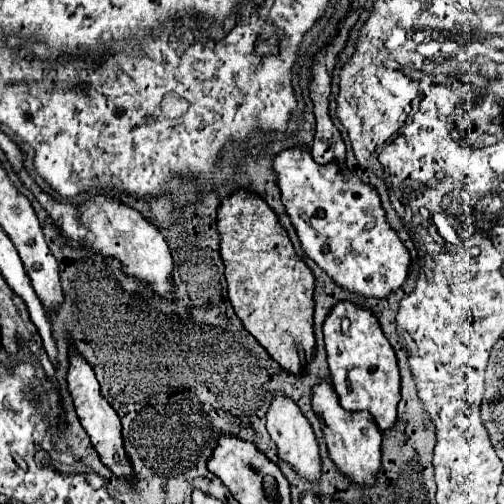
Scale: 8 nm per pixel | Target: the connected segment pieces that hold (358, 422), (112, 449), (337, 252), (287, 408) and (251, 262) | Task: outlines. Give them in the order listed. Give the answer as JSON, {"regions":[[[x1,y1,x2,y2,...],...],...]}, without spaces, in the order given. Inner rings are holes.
{"regions":[[[322,380,314,384,312,408,320,418,322,434,324,434,330,458,334,460,338,470,350,476,358,484,374,484,380,468,382,434,380,434,380,428,374,424,374,418,370,416,370,412,346,412,338,404,338,394,334,392,334,386,330,384,330,380]],[[70,348,70,368,66,374,66,382,68,382,68,392,74,400,74,408,76,414,84,426,84,430,88,432,88,436,92,438,92,444,96,448,96,452,100,454,102,462,120,478,130,478,132,476,132,466,130,460,124,452,122,446,122,426,120,426,120,418,116,414,116,410,108,404,108,400,100,394,100,384,94,376,94,370,90,368,90,364,86,362,86,358,80,352,74,352,74,348]],[[288,148,276,154,274,172,276,172,276,184,282,192,282,202,300,236,306,254,328,276,332,276,336,284,340,284,346,290,374,298,386,298,390,292,398,290,404,284,410,266,410,254,402,244,402,240,398,238,398,234,388,224,380,196,372,184,362,182,348,168,346,170,338,168,338,164,318,166,312,154,306,152,304,148]],[[286,394,274,396,266,412,266,428,270,432,270,438,278,446,278,456,286,460,300,476,308,480,316,480,320,476,320,456,318,456,318,444,312,426,306,420,306,416,300,412,300,408,294,404,294,400,290,400]],[[234,190,218,206,220,256,228,282,228,298,244,328,282,364,298,374,314,352,314,274,296,254,274,210,250,190]]]}

